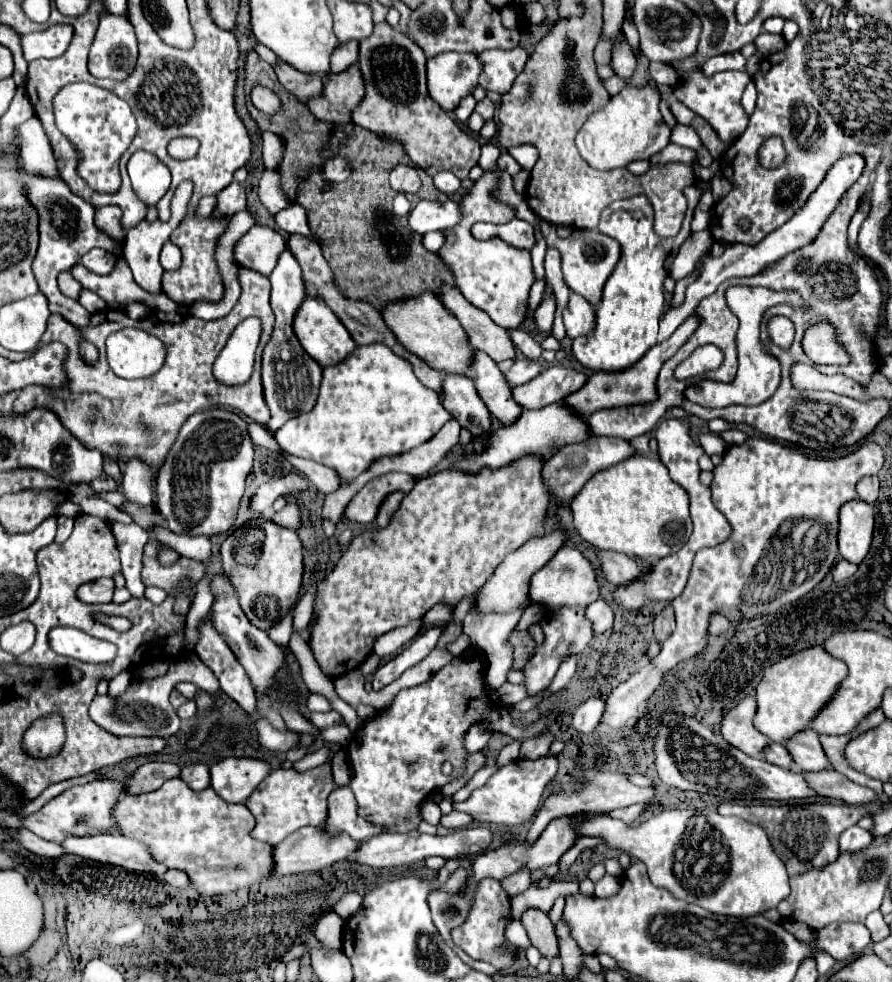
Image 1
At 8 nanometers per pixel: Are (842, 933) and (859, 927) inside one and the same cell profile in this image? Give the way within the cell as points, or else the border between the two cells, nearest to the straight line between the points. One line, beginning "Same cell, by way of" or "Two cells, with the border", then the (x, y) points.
Same cell, by way of (850, 927)

